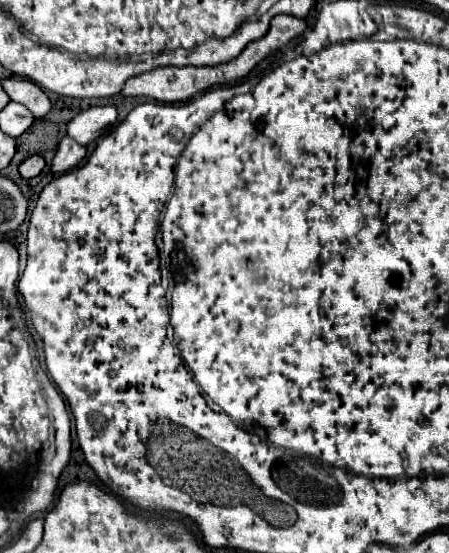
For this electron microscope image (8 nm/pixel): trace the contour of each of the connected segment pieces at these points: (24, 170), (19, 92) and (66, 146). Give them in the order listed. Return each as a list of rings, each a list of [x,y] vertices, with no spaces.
[[[35,154],[35,156],[29,156],[27,160],[21,162],[19,172],[21,172],[23,178],[33,178],[33,176],[37,176],[43,168],[45,168],[45,160],[43,160],[43,156],[37,156],[37,154]]]
[[[7,78],[1,84],[3,84],[3,90],[9,94],[9,98],[13,102],[21,102],[27,108],[31,108],[31,112],[37,118],[43,118],[51,110],[51,106],[53,106],[51,100],[47,98],[47,94],[37,84],[33,84],[31,80]]]
[[[65,136],[61,142],[59,142],[59,148],[57,148],[57,154],[53,158],[53,166],[51,170],[53,172],[67,172],[71,168],[75,168],[83,158],[85,158],[87,150],[85,146],[81,146],[79,142],[71,140],[69,136]]]

